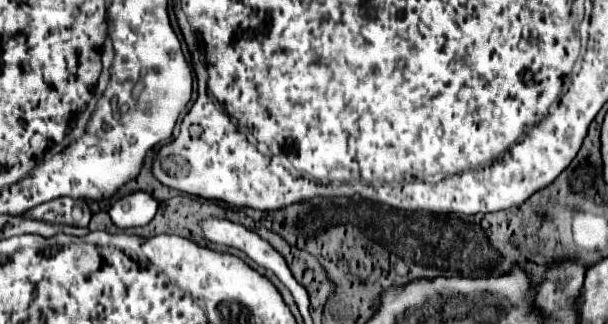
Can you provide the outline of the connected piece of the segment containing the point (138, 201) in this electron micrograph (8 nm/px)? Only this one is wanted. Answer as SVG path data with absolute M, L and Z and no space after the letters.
M135 191L115 201L113 207L109 209L109 215L113 223L121 229L143 227L155 217L157 207L159 207L159 201L153 195L145 191Z

